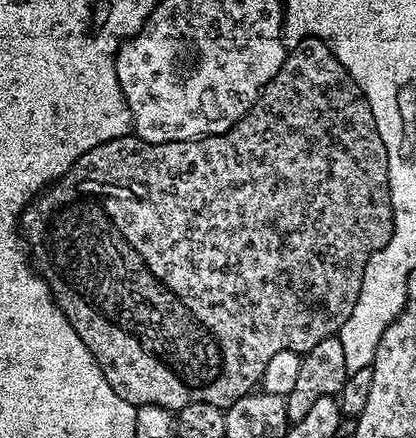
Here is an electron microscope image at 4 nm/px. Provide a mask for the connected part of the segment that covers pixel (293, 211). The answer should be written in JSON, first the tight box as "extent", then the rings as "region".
{"extent":[19,37,393,411],"region":[[[306,37],[304,41],[300,41],[288,52],[277,75],[273,75],[273,79],[269,79],[269,83],[259,92],[259,97],[252,103],[251,110],[237,123],[233,123],[233,127],[229,127],[229,131],[214,133],[208,137],[196,137],[194,141],[174,141],[173,143],[149,143],[134,135],[109,139],[105,143],[93,147],[85,155],[81,155],[52,185],[47,186],[35,200],[29,202],[23,208],[23,214],[19,216],[19,228],[22,240],[29,250],[30,260],[39,276],[49,287],[57,307],[61,307],[65,319],[69,319],[73,331],[77,331],[77,335],[81,335],[81,343],[85,343],[85,347],[89,347],[89,351],[93,355],[93,359],[97,359],[105,379],[109,379],[109,387],[113,387],[113,391],[117,391],[117,395],[121,395],[121,399],[125,399],[130,405],[136,407],[159,405],[162,409],[178,411],[189,403],[209,403],[213,407],[226,411],[230,405],[237,403],[237,399],[252,392],[262,382],[265,367],[269,364],[269,359],[273,359],[273,355],[277,355],[280,351],[293,351],[300,355],[307,353],[313,347],[317,347],[317,343],[321,343],[321,339],[336,336],[339,328],[345,323],[345,319],[349,319],[349,315],[353,315],[353,303],[357,303],[357,295],[361,295],[361,279],[365,271],[365,263],[374,253],[381,251],[385,247],[385,243],[389,243],[393,231],[389,163],[385,155],[385,143],[381,143],[381,135],[377,135],[377,127],[373,123],[373,111],[369,111],[369,103],[365,99],[365,95],[359,90],[359,85],[351,78],[349,71],[345,71],[345,67],[337,59],[337,55],[333,55],[333,51],[324,41],[318,41],[315,37]]]}

